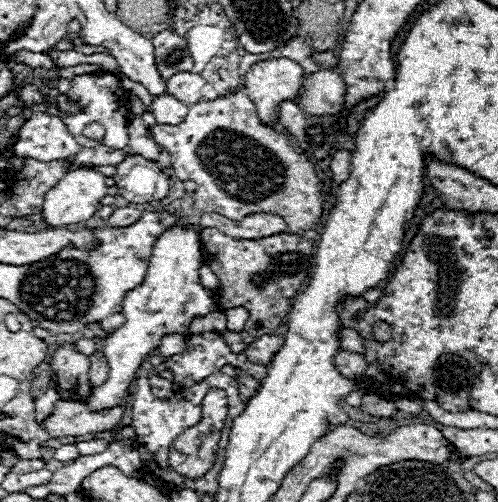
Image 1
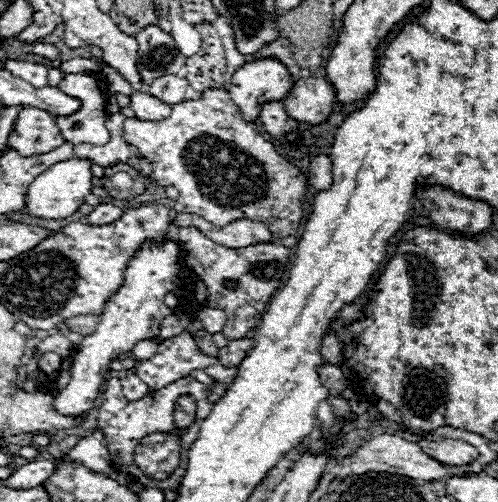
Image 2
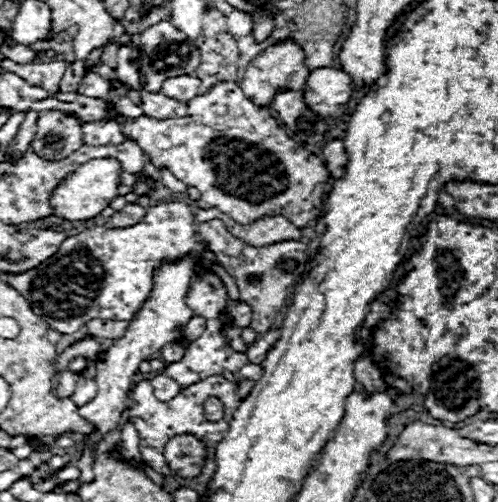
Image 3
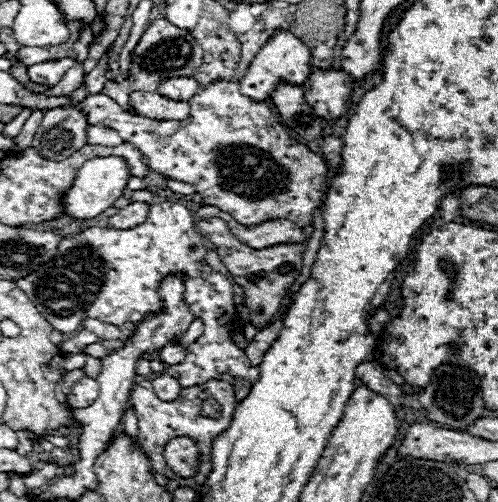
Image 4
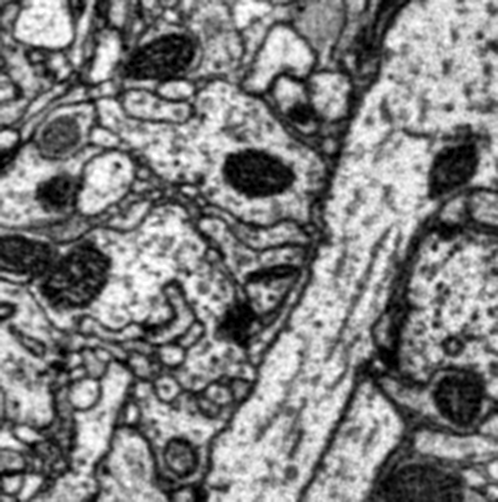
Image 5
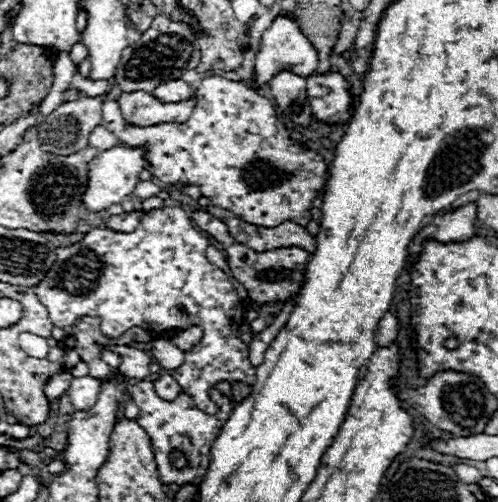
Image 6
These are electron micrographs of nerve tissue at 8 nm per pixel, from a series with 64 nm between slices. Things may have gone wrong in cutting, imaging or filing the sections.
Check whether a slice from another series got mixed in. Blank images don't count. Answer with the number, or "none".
none

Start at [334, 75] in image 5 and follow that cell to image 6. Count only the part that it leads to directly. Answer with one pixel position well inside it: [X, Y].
[330, 96]

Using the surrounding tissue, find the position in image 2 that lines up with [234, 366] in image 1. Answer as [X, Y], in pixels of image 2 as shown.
[206, 370]

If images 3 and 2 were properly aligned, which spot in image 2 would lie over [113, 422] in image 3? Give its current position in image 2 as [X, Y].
[82, 420]

